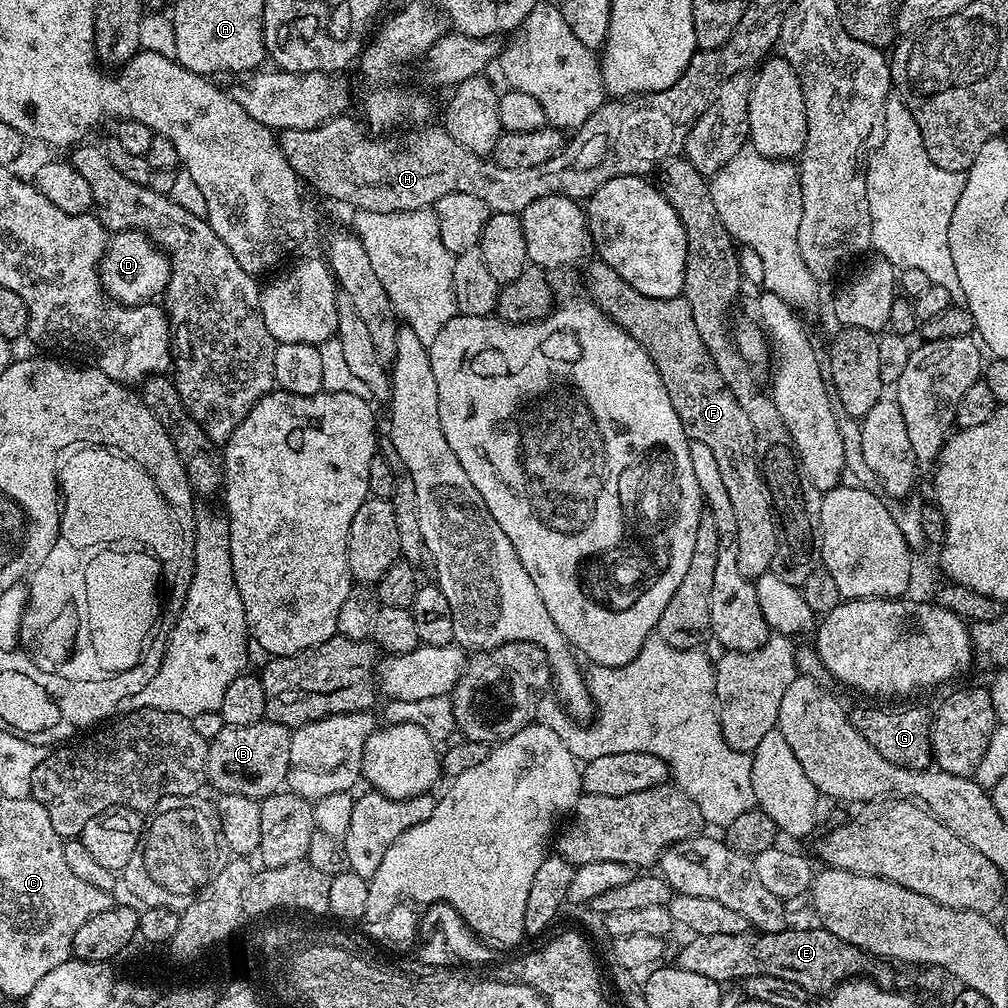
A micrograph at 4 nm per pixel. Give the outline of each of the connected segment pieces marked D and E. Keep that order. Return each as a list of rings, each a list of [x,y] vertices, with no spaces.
[[[142,232],[115,233],[100,259],[100,287],[113,302],[133,305],[155,301],[167,289],[171,273],[168,257]]]
[[[819,926],[813,928],[785,927],[782,932],[757,932],[749,930],[742,934],[710,934],[709,936],[692,936],[689,944],[680,952],[678,966],[682,970],[690,970],[694,974],[702,974],[702,978],[715,980],[717,984],[727,985],[727,980],[743,982],[752,976],[769,976],[770,978],[786,978],[786,982],[795,982],[806,990],[809,997],[827,997],[836,991],[845,980],[861,975],[864,968],[865,953],[859,948],[842,942],[834,934],[830,934]]]

